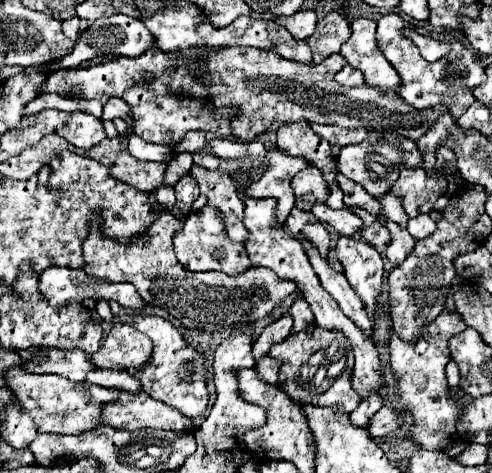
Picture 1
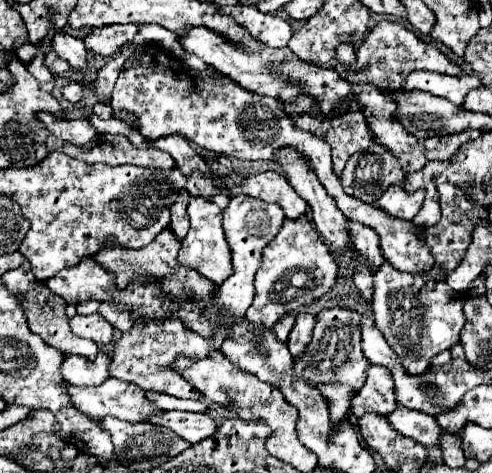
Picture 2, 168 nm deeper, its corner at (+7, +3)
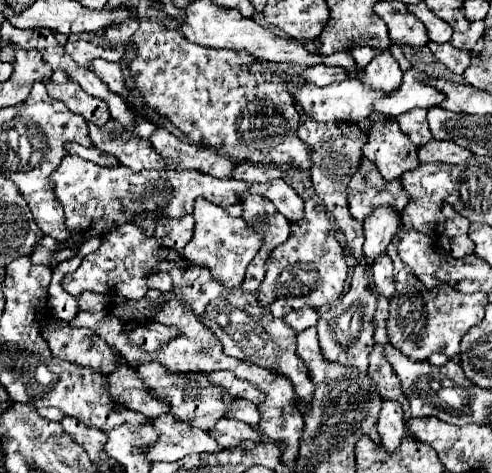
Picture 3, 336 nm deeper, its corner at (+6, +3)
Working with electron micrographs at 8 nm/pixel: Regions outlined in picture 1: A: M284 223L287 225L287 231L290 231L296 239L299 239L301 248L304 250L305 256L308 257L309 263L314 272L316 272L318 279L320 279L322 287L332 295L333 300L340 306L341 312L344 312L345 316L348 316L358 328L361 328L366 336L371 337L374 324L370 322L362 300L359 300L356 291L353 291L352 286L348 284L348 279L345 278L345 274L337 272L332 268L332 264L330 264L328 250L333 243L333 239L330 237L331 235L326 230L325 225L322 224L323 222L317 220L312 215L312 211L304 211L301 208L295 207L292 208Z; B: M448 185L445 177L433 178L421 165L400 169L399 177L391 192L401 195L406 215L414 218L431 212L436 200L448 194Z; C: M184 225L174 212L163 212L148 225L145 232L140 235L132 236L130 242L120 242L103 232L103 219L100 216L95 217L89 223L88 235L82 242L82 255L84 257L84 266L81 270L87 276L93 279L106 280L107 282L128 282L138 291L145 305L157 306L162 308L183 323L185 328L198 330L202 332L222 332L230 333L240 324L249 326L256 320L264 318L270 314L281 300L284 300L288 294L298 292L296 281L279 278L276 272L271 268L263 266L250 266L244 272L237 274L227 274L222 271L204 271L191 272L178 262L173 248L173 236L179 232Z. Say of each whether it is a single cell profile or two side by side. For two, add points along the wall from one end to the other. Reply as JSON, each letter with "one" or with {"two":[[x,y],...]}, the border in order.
{"A":{"two":[[298,238],[306,236],[324,256],[327,256]]},"B":"one","C":"one"}

